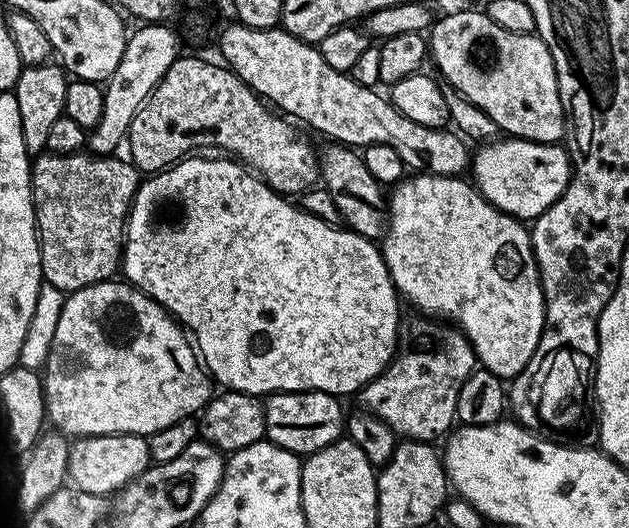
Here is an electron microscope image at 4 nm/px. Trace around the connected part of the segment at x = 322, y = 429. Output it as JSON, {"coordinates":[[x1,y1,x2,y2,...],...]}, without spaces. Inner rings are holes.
{"coordinates":[[277,391,274,395,268,395,263,403,267,426,266,438,300,457,306,457,315,451,325,449,325,445,337,442,345,431,345,410,343,411,339,403,342,402,336,396,324,391]]}

